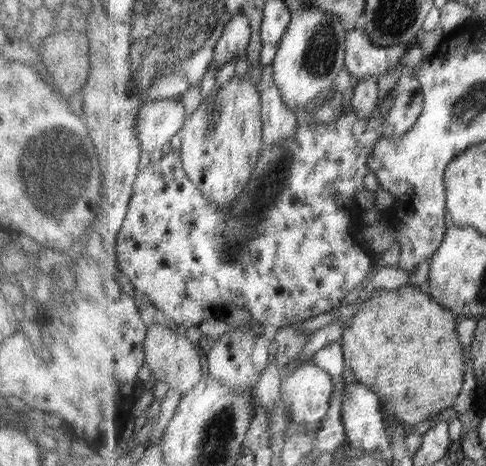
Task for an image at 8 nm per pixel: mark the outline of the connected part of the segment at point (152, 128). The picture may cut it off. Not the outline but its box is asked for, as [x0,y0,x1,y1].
[137,98,186,156]

